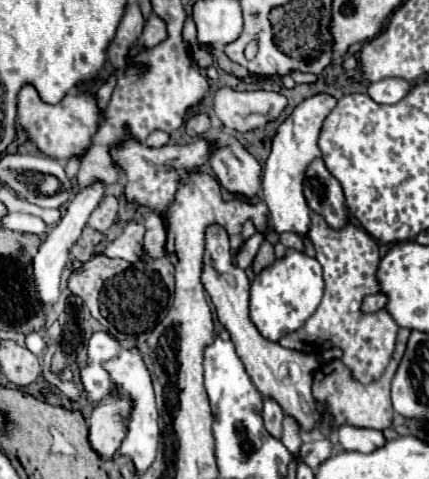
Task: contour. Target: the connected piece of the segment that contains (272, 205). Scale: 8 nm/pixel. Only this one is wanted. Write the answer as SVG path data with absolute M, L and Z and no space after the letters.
M317 93L313 97L307 97L301 101L293 113L279 125L273 141L271 141L271 155L265 163L263 171L263 201L267 203L271 211L271 223L277 233L291 231L297 235L309 233L309 213L307 201L303 197L303 175L309 167L309 163L317 157L321 157L321 149L317 145L319 129L323 119L329 115L329 111L335 107L335 97L327 93Z

